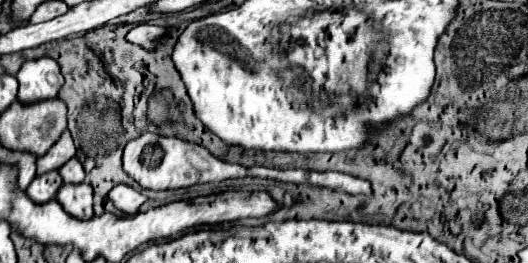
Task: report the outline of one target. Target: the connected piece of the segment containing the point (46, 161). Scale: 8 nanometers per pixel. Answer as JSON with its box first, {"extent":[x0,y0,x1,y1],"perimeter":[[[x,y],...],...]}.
{"extent":[38,131,76,175],"perimeter":[[[68,131],[62,133],[62,137],[50,147],[50,151],[42,157],[38,157],[38,175],[48,173],[52,169],[60,169],[66,161],[70,161],[76,155],[74,139]]]}

